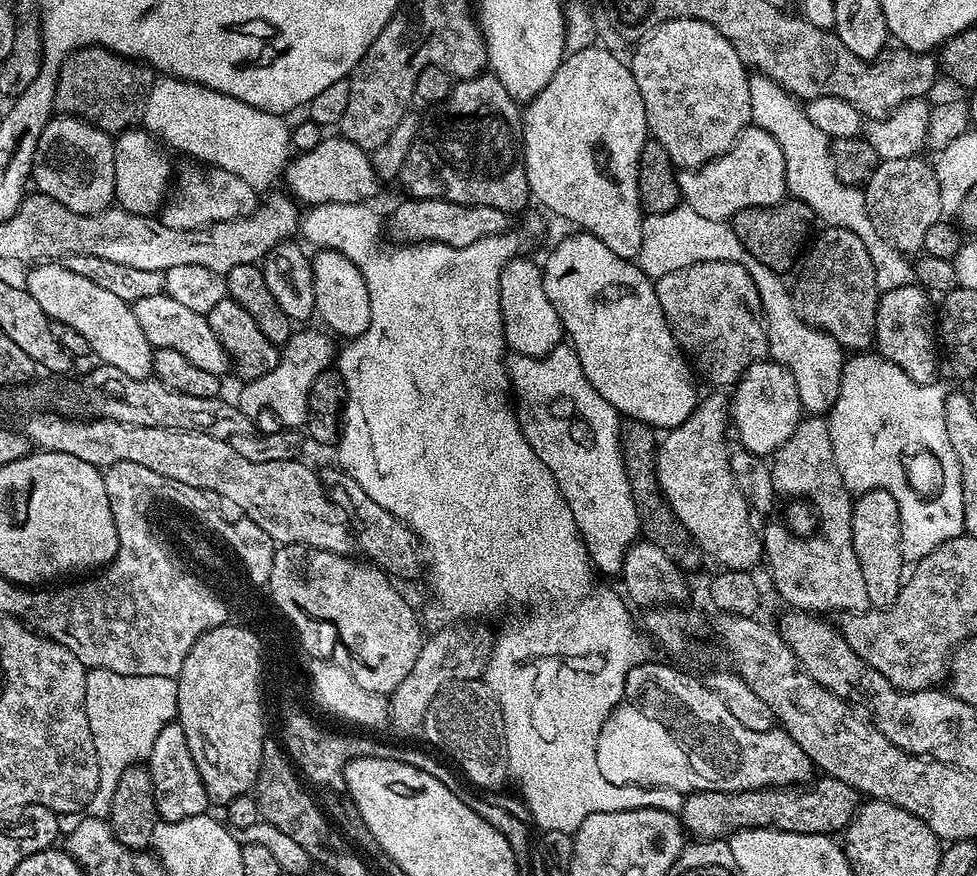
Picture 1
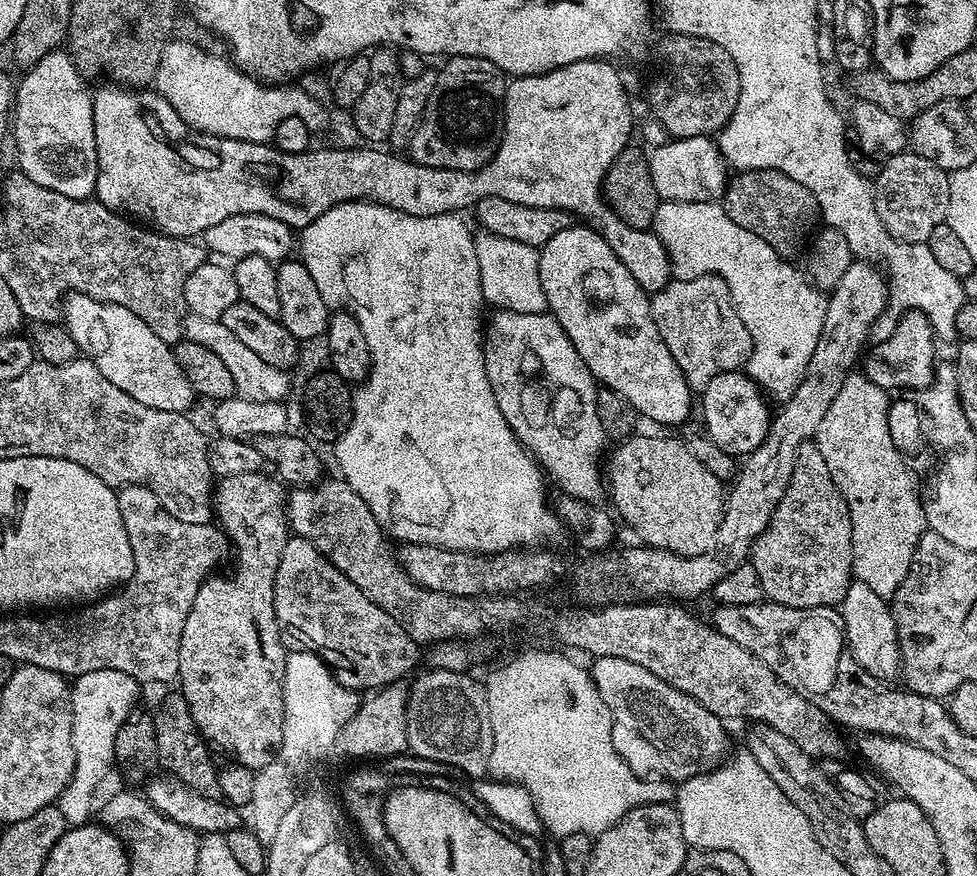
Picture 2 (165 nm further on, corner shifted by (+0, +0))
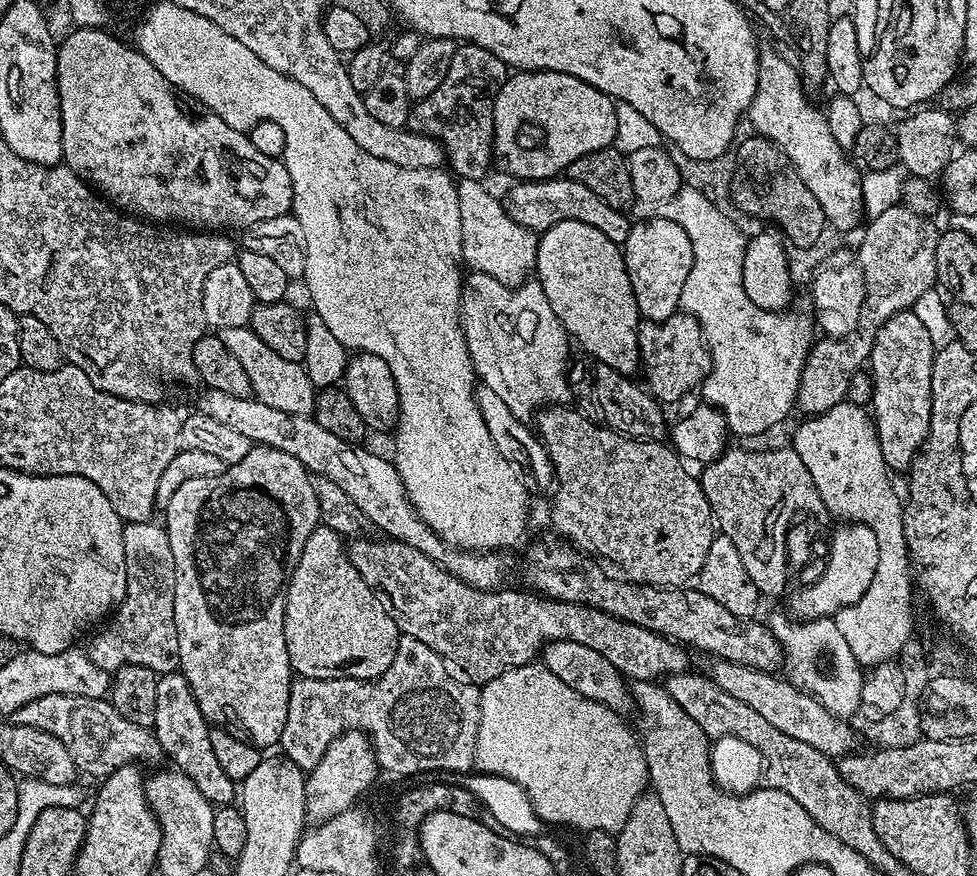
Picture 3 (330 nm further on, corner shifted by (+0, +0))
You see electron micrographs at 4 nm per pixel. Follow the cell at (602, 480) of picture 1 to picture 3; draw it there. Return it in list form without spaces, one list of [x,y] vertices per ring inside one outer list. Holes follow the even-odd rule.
[[[472,272],[464,281],[460,299],[460,325],[470,350],[472,369],[480,384],[490,386],[494,394],[502,397],[502,402],[510,406],[510,414],[525,422],[531,421],[535,413],[545,406],[560,406],[569,399],[568,344],[570,337],[558,314],[550,307],[550,302],[542,290],[539,280],[529,278],[522,284],[509,286],[490,278],[490,274]]]

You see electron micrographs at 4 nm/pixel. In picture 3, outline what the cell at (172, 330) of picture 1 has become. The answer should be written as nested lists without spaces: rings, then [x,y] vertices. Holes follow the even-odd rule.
[[[250,326],[222,328],[218,334],[222,342],[226,342],[230,354],[234,354],[234,358],[238,358],[239,364],[246,369],[255,399],[266,402],[266,406],[274,406],[274,410],[286,410],[286,414],[312,415],[317,389],[313,388],[303,364],[278,358],[278,354],[274,354],[274,350],[270,350],[270,346],[266,346],[266,342],[262,342],[262,338],[258,338]]]

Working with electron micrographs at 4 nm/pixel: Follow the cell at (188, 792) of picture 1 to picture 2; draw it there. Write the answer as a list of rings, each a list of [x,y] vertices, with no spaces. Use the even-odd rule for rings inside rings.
[[[172,690],[172,693],[157,706],[156,714],[154,713],[151,719],[157,734],[157,754],[159,763],[164,766],[163,771],[206,799],[220,800],[218,764],[212,761],[213,753],[198,730],[184,695],[179,690]]]

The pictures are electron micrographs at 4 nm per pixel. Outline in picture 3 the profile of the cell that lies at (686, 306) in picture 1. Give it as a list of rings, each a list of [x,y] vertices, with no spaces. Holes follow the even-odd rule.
[[[677,314],[665,320],[641,319],[638,334],[640,368],[644,372],[643,383],[653,398],[661,405],[676,404],[683,396],[699,389],[712,369],[712,355],[704,341],[704,331],[694,317]]]

